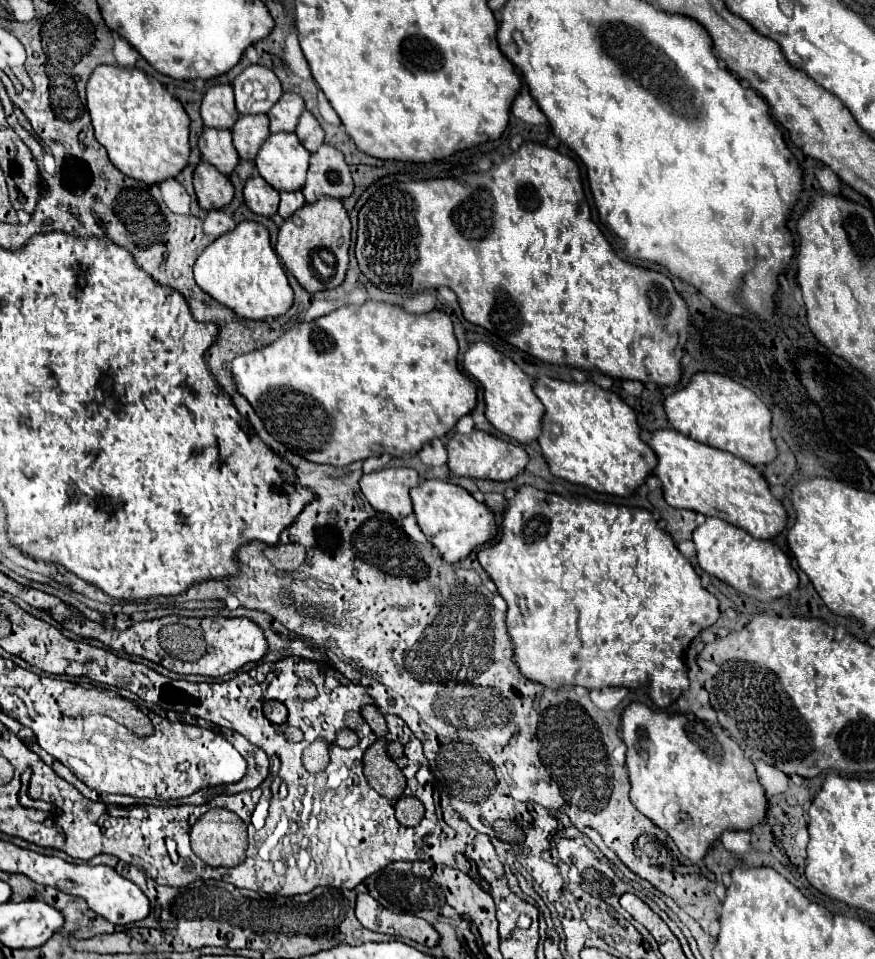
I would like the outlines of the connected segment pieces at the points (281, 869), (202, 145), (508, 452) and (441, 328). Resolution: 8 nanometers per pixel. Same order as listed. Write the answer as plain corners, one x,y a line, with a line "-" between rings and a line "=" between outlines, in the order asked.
349,776
343,784
339,784
339,788
323,792
323,795
319,792
314,795
313,791
311,800
302,799
306,789
298,782
286,782
286,784
288,795
285,799
271,799
265,826
255,832
255,828
247,823
249,844
246,859
243,864
229,868
226,873
226,882
239,889
267,892
270,896
282,897
307,894
317,886
353,890
365,878
379,872
387,864
401,860
401,824
395,818
397,800
379,796
367,784
365,777
=
203,128
203,134
199,136
199,150
203,154
203,160
213,164
219,172
231,174
237,166
237,150
231,142
229,130
217,130
217,128
=
477,428
471,434
455,432
447,442
447,454
449,454
447,466
451,468
453,474
469,476
469,478
483,478
483,480
511,480
529,462
529,456
523,446
513,444
513,450
511,450
511,444
507,440
501,440
=
369,300
365,304
349,304
341,306
313,322
301,322
287,330
283,336
279,336
273,344
253,350
247,354
241,354
233,360
233,380
237,384
237,392
243,394
257,416
263,420
267,432
285,444
289,450
295,454
317,462
317,464
331,464
331,466
347,466
357,460
365,460
369,456
381,456
381,454
391,454
391,456
403,456
403,454
415,454
421,450
421,446
433,442
435,438
445,436
461,416
469,414
475,408
477,402
477,386
471,378
467,378
463,372
457,368
457,340
453,336
453,324
447,318
445,312
441,310
431,310
425,314
409,314
399,306
385,304
385,302
375,302

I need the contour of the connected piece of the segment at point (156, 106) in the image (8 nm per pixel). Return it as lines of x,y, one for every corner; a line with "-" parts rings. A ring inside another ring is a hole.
109,64
97,66
87,82
87,110
91,114
97,142
107,150
109,160
115,164
115,168
121,170
125,176
147,184
159,184
161,180
175,178
187,166
189,116
183,110
181,102
173,98
159,80
147,76
143,70

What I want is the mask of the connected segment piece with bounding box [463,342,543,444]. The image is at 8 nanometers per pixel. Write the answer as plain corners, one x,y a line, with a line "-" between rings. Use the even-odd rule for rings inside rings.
471,342
463,356
463,368
471,378
481,382
485,390
485,416
499,432
515,438
521,444
527,444
539,436
543,404
535,396
527,374
509,356
495,350
487,342

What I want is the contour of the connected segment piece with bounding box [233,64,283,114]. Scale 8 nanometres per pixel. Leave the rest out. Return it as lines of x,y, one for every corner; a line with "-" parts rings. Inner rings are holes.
251,64
251,66
247,66
247,68
239,74
239,76
235,78
235,82
233,82
233,90
235,90
235,106
237,106
237,110
239,110
241,114
261,114
261,112
267,112
267,110
281,98
281,94
283,94
277,76
275,76
269,68
259,66
259,64
-
247,80
257,80
257,82
261,82
263,88
267,90
267,98
265,98
263,102
259,102
259,104
251,106
249,110
245,108
245,94
243,94
243,90
241,90
241,88
243,88
243,82
247,82

